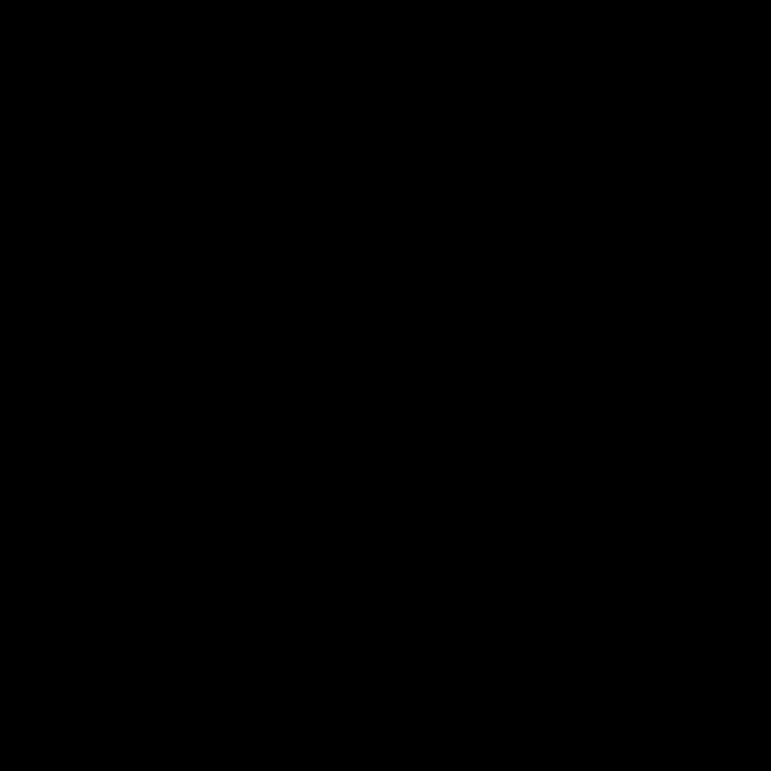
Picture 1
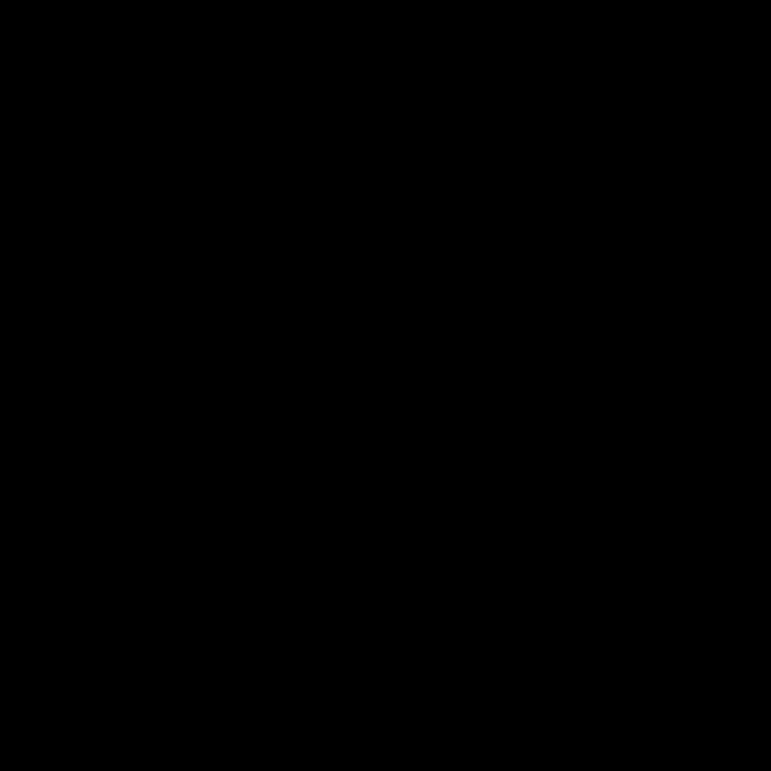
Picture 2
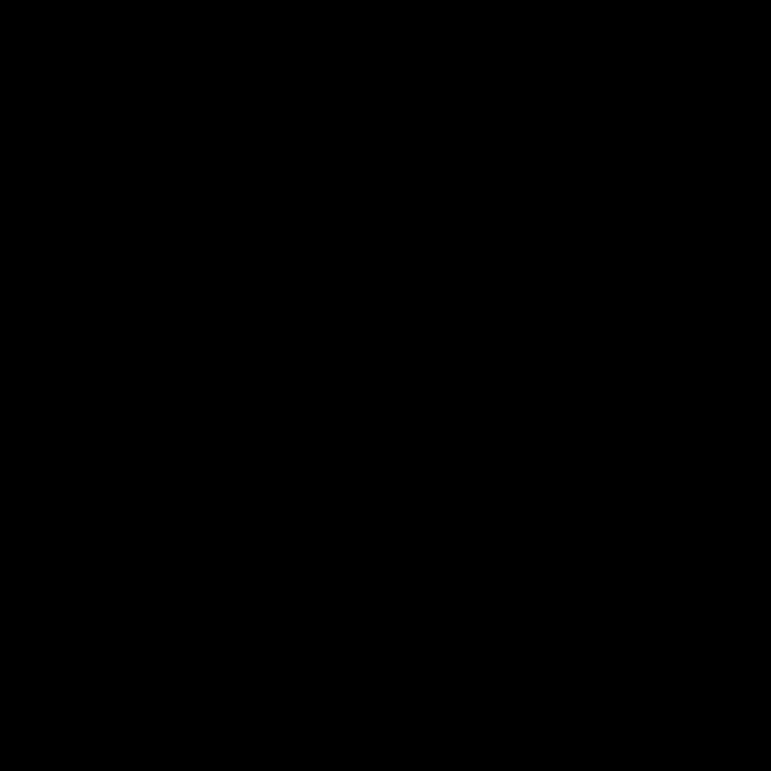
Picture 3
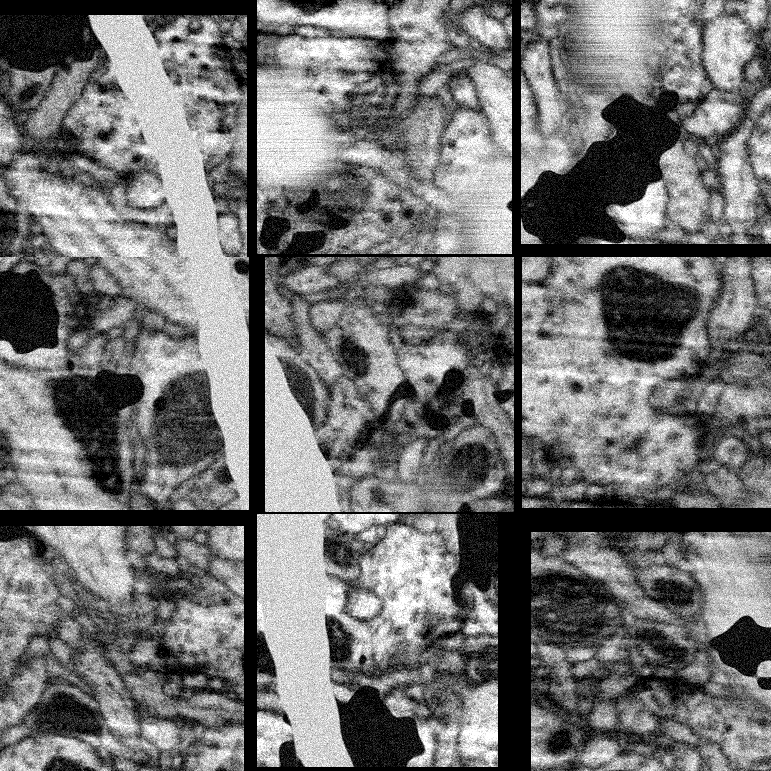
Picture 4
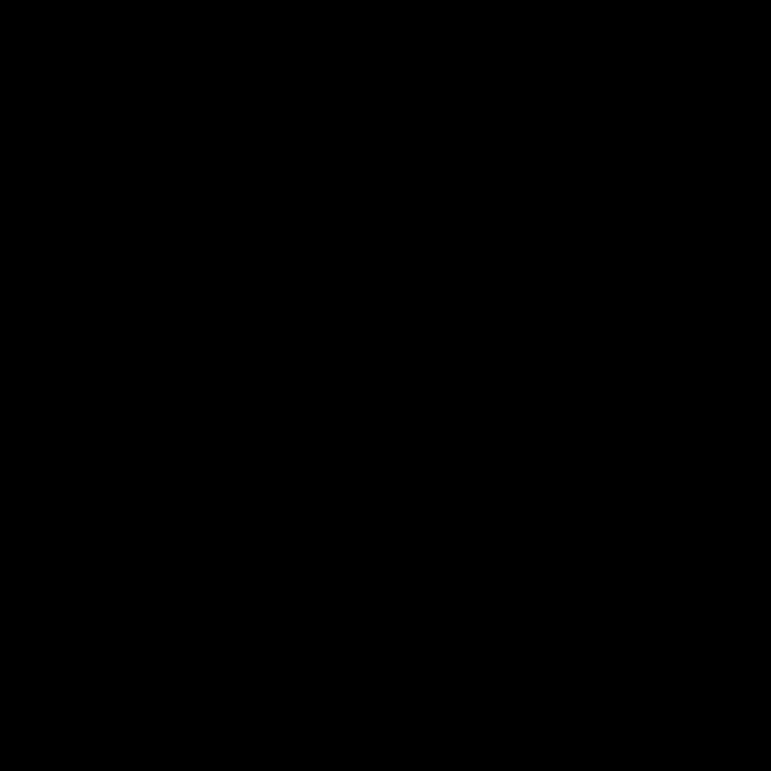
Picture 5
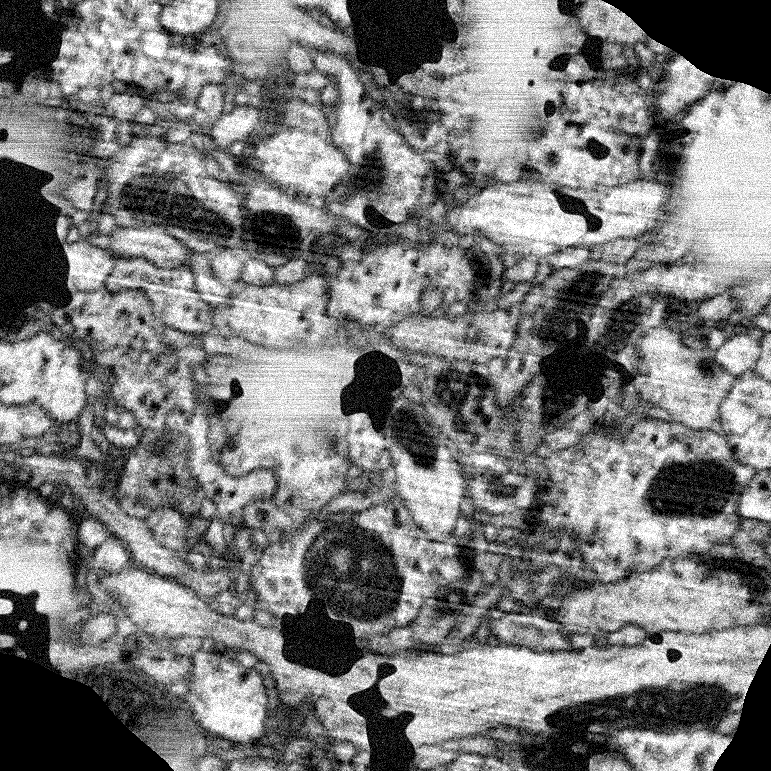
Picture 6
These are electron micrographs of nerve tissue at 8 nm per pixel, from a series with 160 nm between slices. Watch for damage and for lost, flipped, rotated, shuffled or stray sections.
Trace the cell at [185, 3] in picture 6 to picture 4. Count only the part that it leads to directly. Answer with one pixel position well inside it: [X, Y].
[728, 45]

